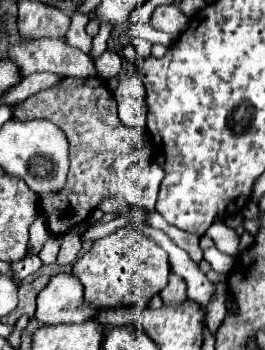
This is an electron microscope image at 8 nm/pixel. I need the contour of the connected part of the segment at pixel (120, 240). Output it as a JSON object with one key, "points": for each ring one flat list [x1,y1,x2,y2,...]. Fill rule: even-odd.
{"points":[[118,228,116,232,96,240,92,248,76,260,74,276,84,286,84,298,98,308,146,308,150,298,166,286,170,272,168,254,148,236,132,228]]}

